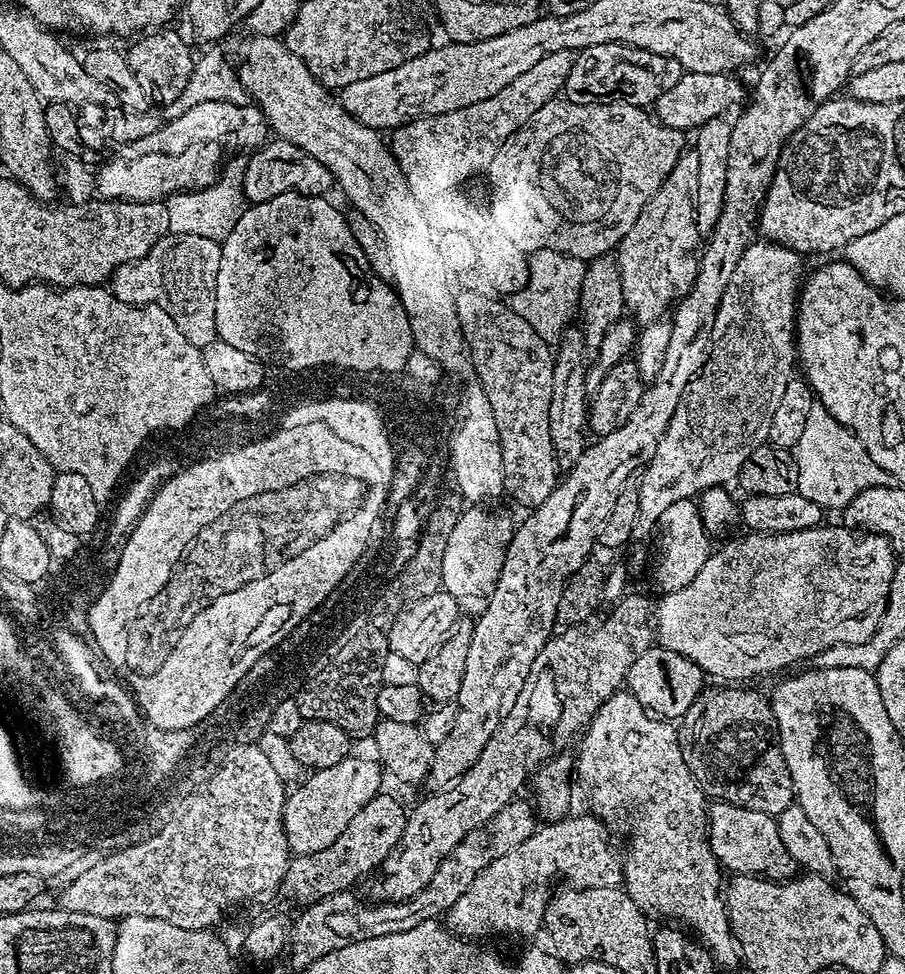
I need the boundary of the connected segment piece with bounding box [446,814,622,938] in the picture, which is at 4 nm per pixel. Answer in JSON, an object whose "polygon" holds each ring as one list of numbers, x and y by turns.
{"polygon":[[569,814,562,820,537,827,522,846,514,846,502,858,494,858,470,882,466,892,446,913,447,931,461,938,488,936,491,932,521,932,524,936,539,933,556,876,561,876,573,888,621,887,622,860,608,845,608,835,604,821,591,814]]}

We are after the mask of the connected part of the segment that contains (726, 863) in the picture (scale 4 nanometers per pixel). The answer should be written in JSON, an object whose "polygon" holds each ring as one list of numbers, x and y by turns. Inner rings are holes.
{"polygon":[[716,802,708,810,708,841,712,852,729,873,737,876,762,876,766,880,790,880,797,875,798,866,790,858,781,835,778,834,775,816,767,816,758,810,746,810]]}

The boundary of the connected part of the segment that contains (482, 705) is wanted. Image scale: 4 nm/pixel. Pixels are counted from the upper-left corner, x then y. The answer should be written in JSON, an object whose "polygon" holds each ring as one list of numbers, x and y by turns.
{"polygon":[[681,299,675,312,670,318,672,326,669,345,661,371,654,381,645,385,640,404,634,413,630,414,627,421,617,430,595,439,594,444,585,445,582,458,565,473,566,478,563,477,557,483,552,492,552,499,531,509,525,515,528,517,521,524,515,525,512,540,505,550,505,560,502,562,501,573,498,574,497,585,486,599,484,613,477,618,472,630,470,629,465,672,462,674,461,689,454,699,454,726,450,726,450,734,446,734,446,738,442,738,442,742,435,745,432,765,428,771,427,783,433,784,433,789,447,788,459,776,466,774,466,770,470,770,470,766,478,762,478,754,486,750,486,742,490,742,494,730,498,730,498,722,502,722,502,718,510,714,510,709,514,707,514,701,522,690,522,682,526,682,526,674,530,674,530,666,534,666,534,658,538,658,538,650,542,650,542,646,546,646,548,639,554,635,562,586,566,586,570,574,574,574,574,570,578,570,578,566,582,566,585,560,593,555,592,548,597,547,598,530,606,514,610,514,610,506,614,506,620,488,626,481,633,479,634,473,653,456,656,444,673,418,686,386,705,364,708,349,711,347,716,311,704,304,688,304]]}

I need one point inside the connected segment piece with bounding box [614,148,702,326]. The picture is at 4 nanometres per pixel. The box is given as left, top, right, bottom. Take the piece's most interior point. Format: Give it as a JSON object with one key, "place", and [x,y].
{"place":[652,257]}

